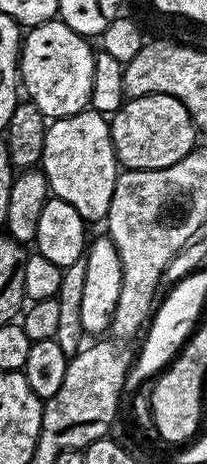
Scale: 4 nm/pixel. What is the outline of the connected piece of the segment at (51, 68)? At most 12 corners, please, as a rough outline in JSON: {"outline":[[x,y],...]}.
{"outline":[[58,20],[22,35],[21,90],[44,118],[90,107],[96,55]]}

